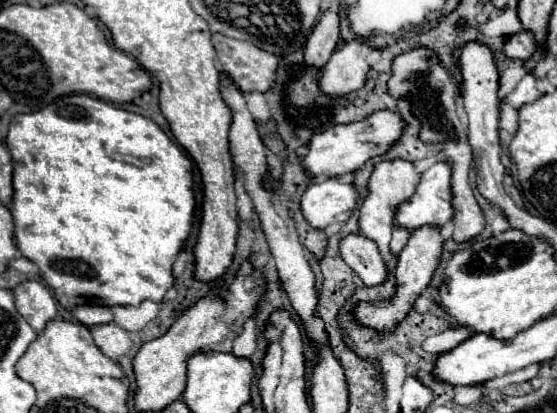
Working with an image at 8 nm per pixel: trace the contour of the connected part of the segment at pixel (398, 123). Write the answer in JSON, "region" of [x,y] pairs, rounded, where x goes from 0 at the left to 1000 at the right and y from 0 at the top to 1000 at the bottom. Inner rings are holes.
{"region":[[[700,264],[671,269],[664,283],[650,293],[610,298],[610,308],[592,308],[560,332],[560,341],[553,346],[553,375],[542,380],[542,404],[564,429],[571,424],[614,429],[621,419],[646,409],[668,380],[697,370],[700,356],[722,332],[725,308],[729,308],[725,288],[711,269],[700,269]]]}

